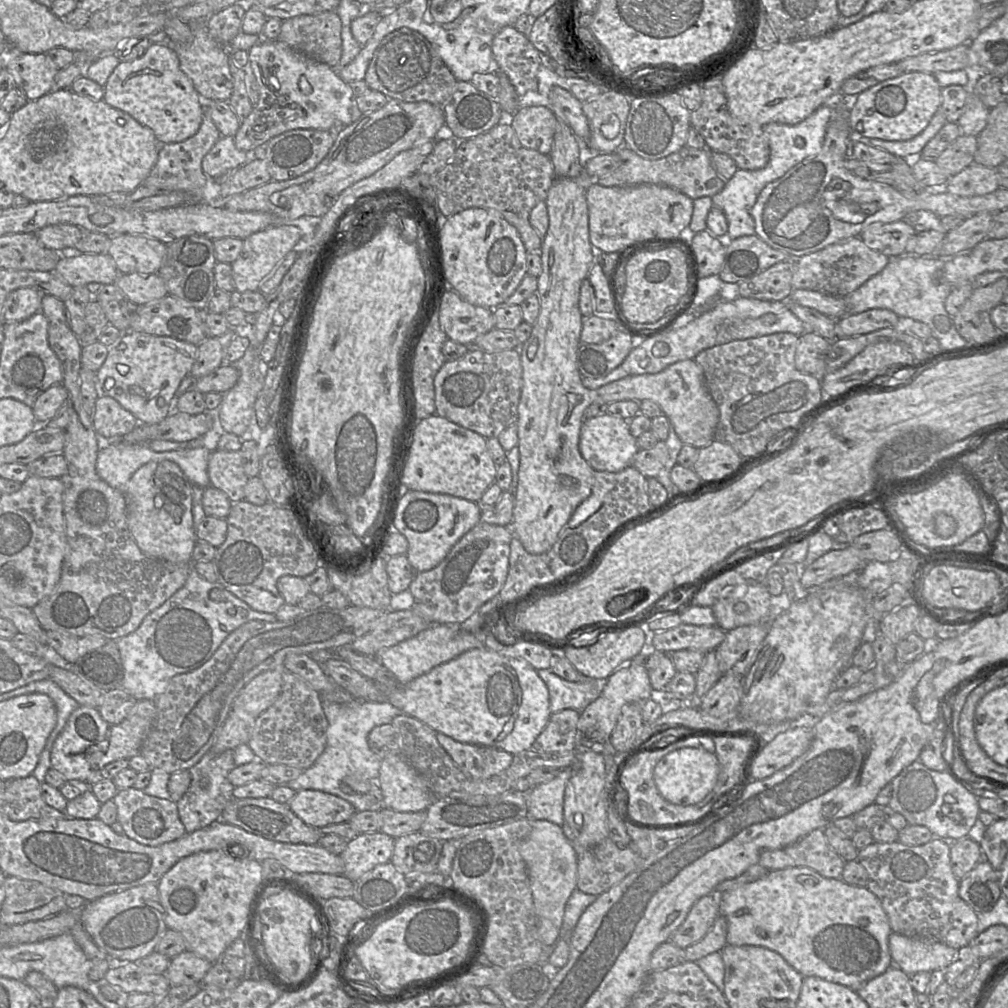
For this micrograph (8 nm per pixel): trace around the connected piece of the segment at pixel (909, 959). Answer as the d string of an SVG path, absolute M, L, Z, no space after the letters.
M891 932L888 939L893 964L909 976L918 972L945 970L956 960L958 949L932 939Z

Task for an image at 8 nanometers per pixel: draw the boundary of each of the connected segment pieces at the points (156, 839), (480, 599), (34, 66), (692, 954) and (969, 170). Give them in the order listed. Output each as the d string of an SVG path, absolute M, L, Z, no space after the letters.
M130 787L118 790L112 801L117 807L117 820L126 836L140 844L158 846L177 840L187 833L178 814L177 803L171 799L150 796L143 790Z
M479 521L460 538L435 568L414 573L408 587L413 598L411 610L429 624L464 624L480 606L499 594L504 585L509 570L510 542L513 535L510 527Z
M23 53L6 70L12 76L14 86L32 101L53 90L60 69L46 53Z
M719 915L700 941L684 949L684 961L696 962L711 953L720 952L727 945L727 931L727 919Z
M972 163L950 178L945 191L962 197L973 197L992 193L999 187L996 168Z

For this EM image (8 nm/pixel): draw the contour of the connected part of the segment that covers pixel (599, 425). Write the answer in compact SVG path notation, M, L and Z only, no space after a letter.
M609 413L584 419L580 429L579 450L582 457L595 471L620 472L630 466L638 452L637 438L629 429L629 422Z

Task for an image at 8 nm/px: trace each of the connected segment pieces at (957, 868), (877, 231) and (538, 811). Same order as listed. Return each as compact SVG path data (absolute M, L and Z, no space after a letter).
M969 837L950 841L950 862L952 872L960 881L984 858L979 843Z
M899 220L893 223L875 222L865 227L859 238L872 250L888 257L898 257L906 254L907 243L915 234L912 225Z
M562 768L556 777L536 785L526 794L527 819L547 820L558 826L564 824L564 791L575 769Z

